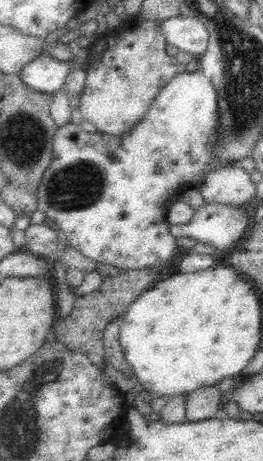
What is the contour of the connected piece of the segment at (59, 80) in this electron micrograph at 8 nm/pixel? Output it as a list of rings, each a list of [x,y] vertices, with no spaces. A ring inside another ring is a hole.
[[[40,54],[22,68],[19,76],[33,91],[52,95],[63,89],[70,70],[70,62]]]

